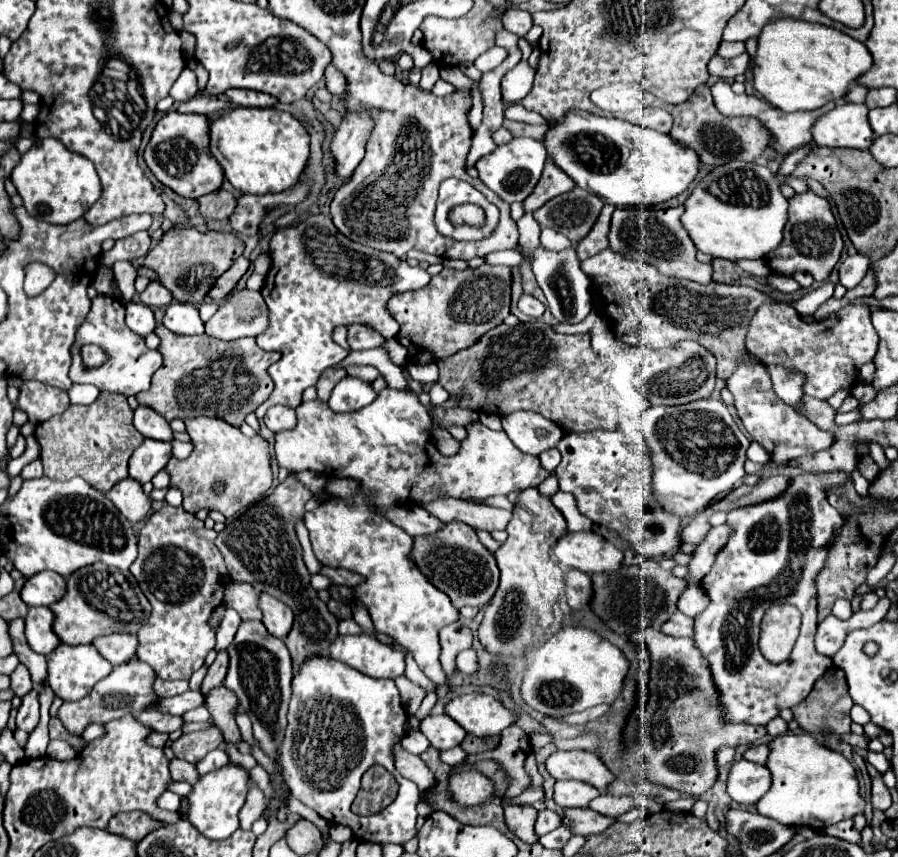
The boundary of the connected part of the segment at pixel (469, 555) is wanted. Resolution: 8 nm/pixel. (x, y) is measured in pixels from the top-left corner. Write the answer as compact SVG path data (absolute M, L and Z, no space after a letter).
M461 522L447 524L437 536L417 536L413 544L411 558L415 560L417 568L437 586L443 590L455 608L463 606L485 606L499 584L499 568L493 554L479 542L475 530Z

